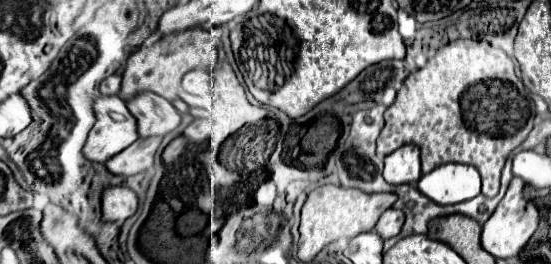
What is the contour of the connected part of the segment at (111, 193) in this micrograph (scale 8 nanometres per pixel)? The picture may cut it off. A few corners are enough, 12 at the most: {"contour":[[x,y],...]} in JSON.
{"contour":[[123,186],[103,192],[103,222],[123,222],[137,210],[137,194]]}

